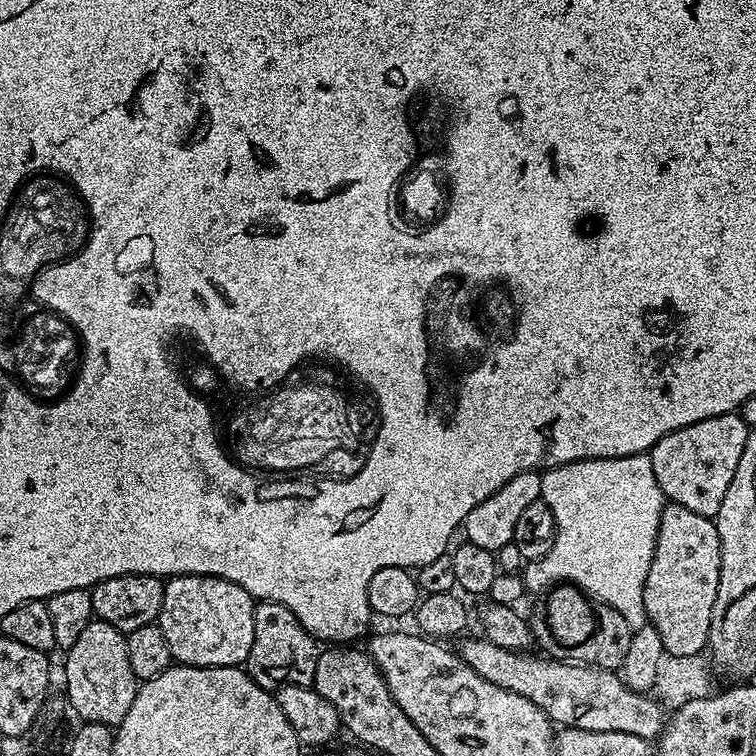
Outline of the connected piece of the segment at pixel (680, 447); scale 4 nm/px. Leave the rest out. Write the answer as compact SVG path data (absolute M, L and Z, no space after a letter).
M727 412L663 436L650 455L654 478L658 478L665 501L714 518L718 506L722 506L722 498L726 498L726 490L730 490L730 482L734 482L734 470L738 470L738 458L742 458L749 431L749 424L739 414Z

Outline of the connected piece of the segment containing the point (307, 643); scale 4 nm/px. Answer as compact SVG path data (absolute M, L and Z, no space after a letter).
M269 600L256 604L254 614L254 646L246 661L246 671L258 686L269 690L283 688L285 684L307 688L314 682L314 666L318 655L318 641L311 636L286 610L286 606Z

